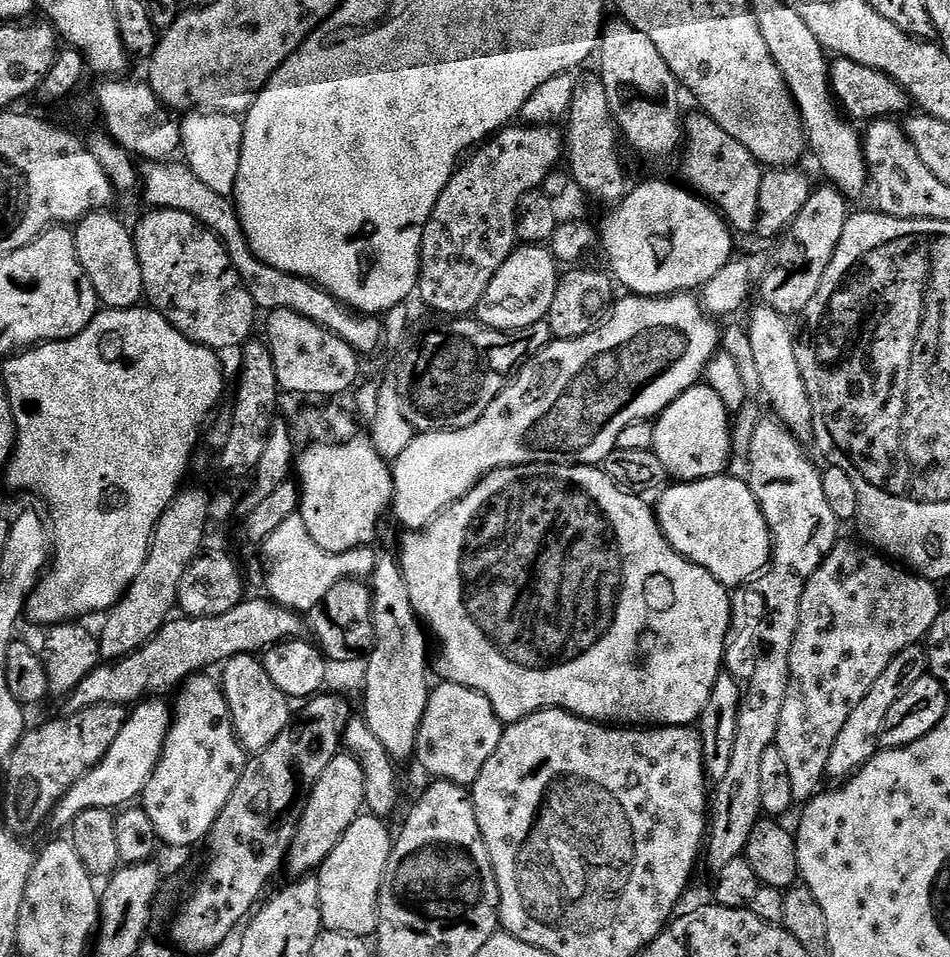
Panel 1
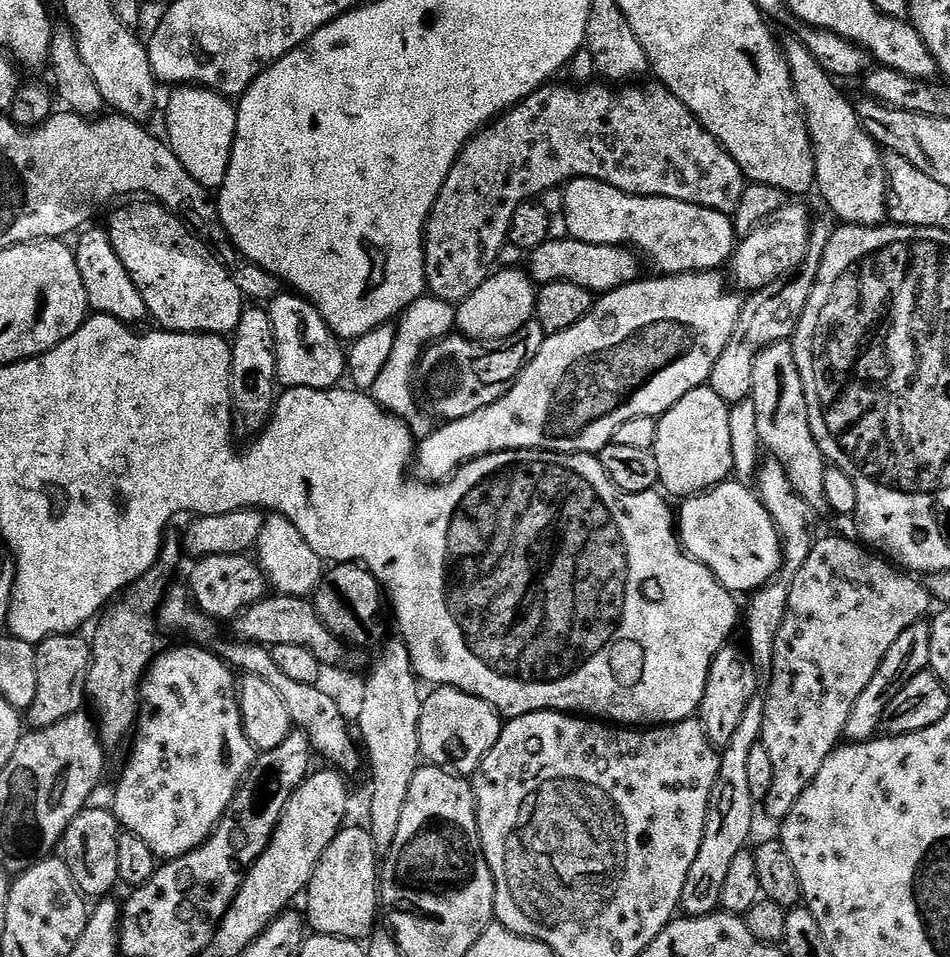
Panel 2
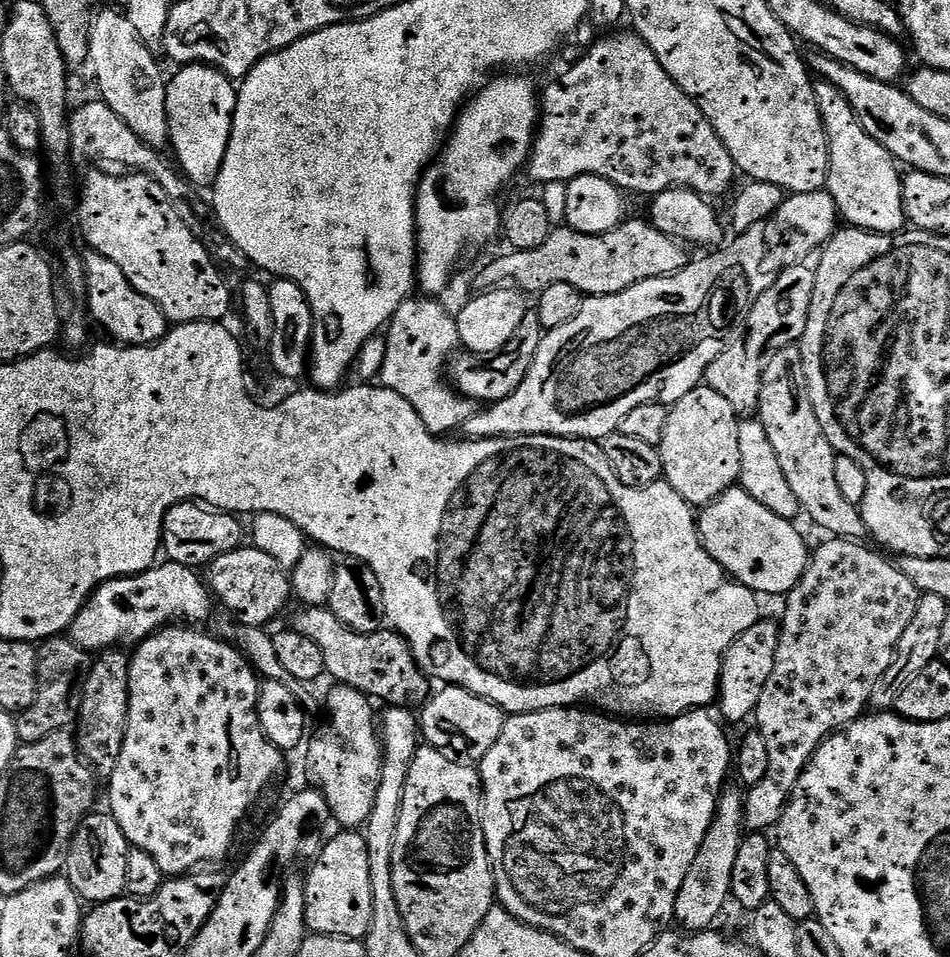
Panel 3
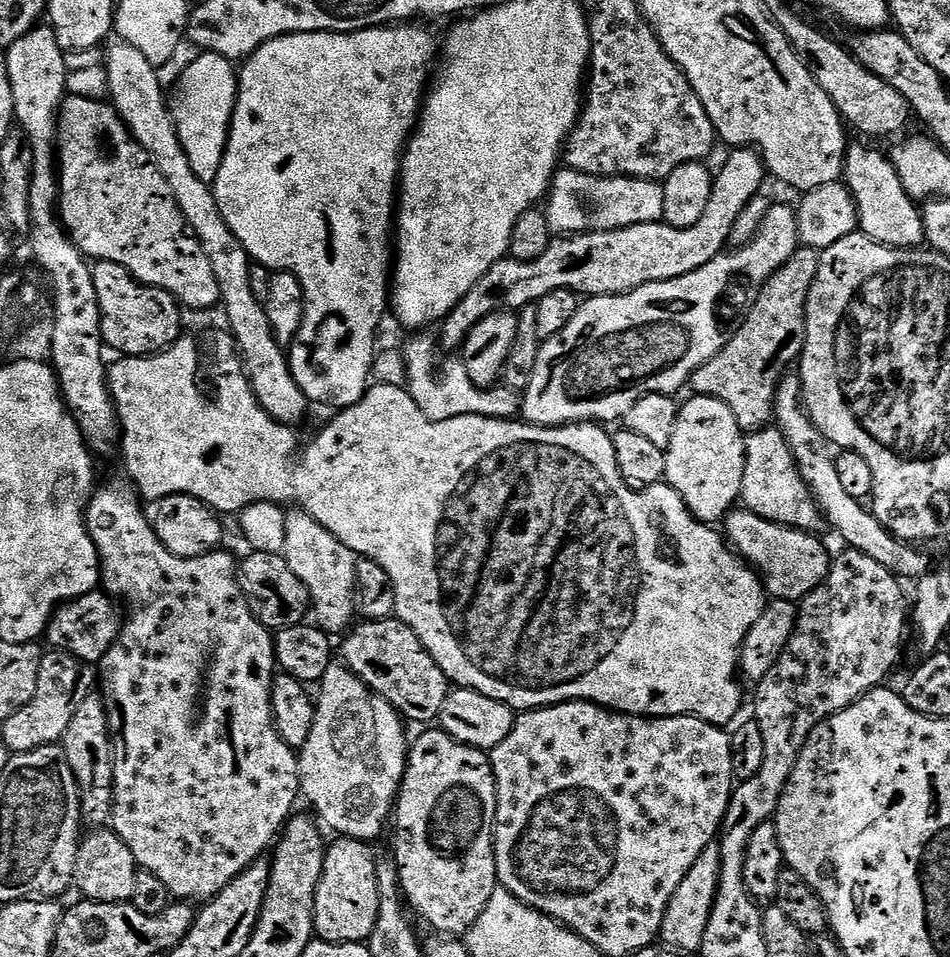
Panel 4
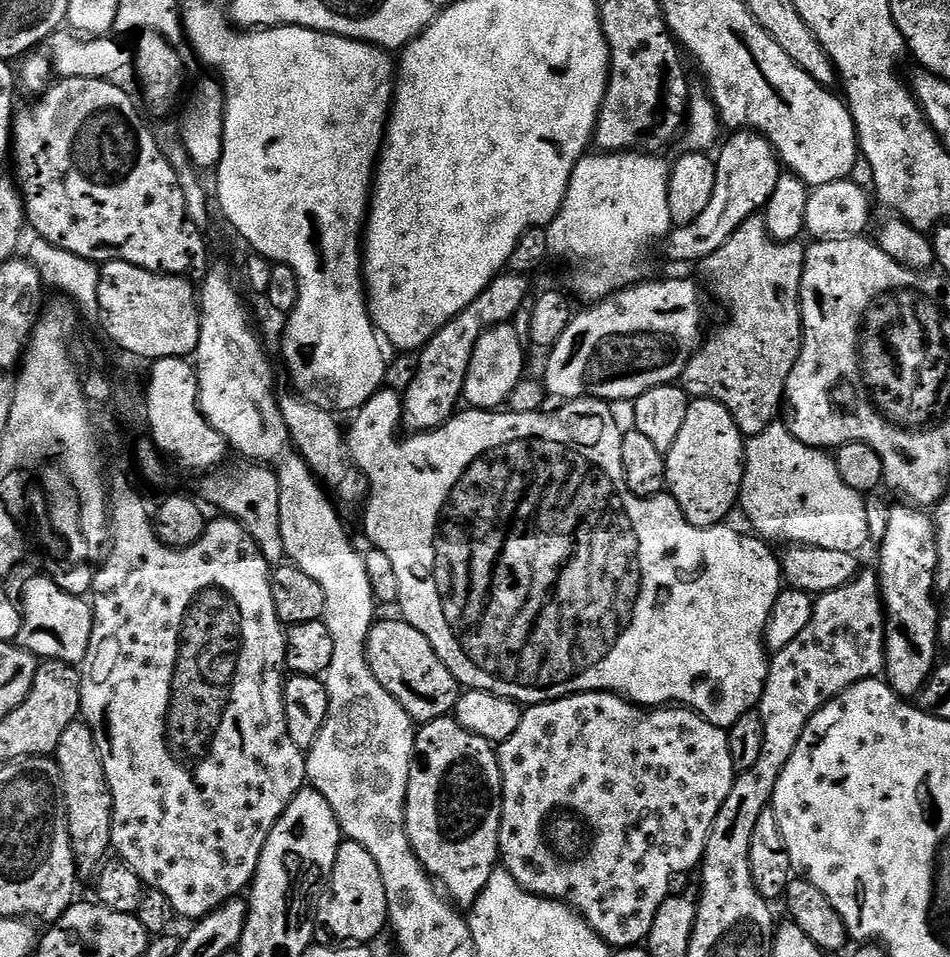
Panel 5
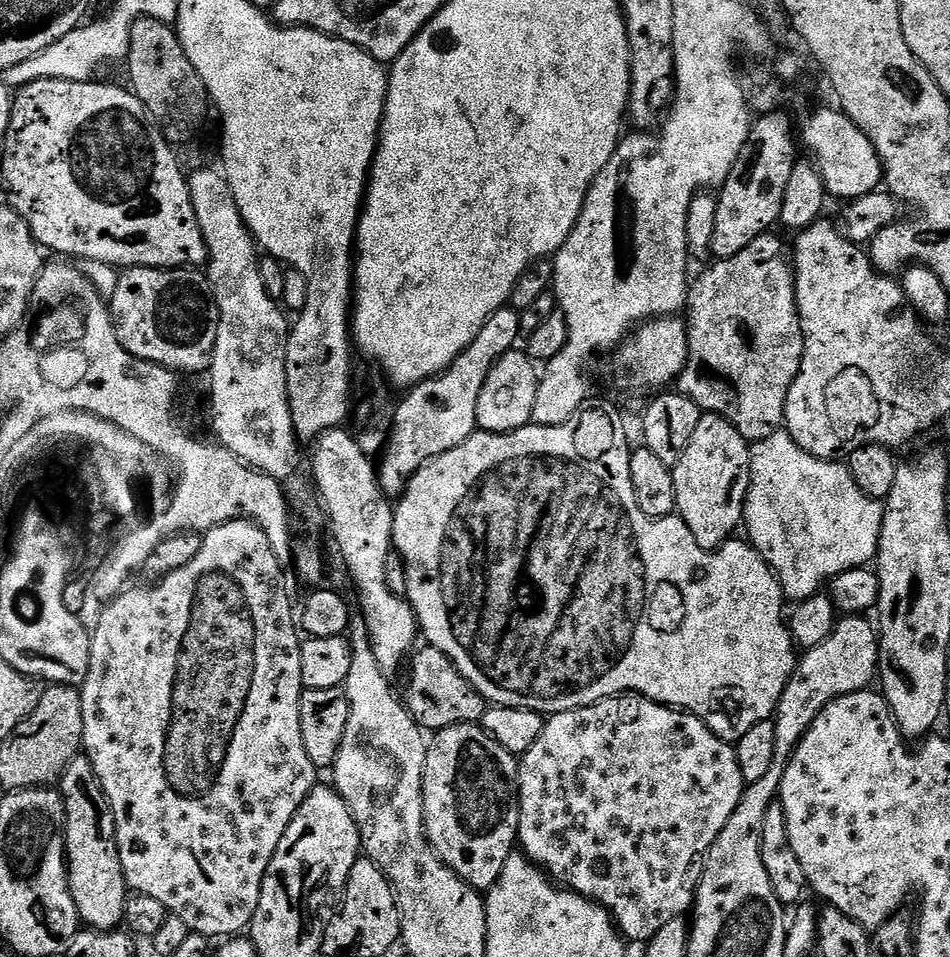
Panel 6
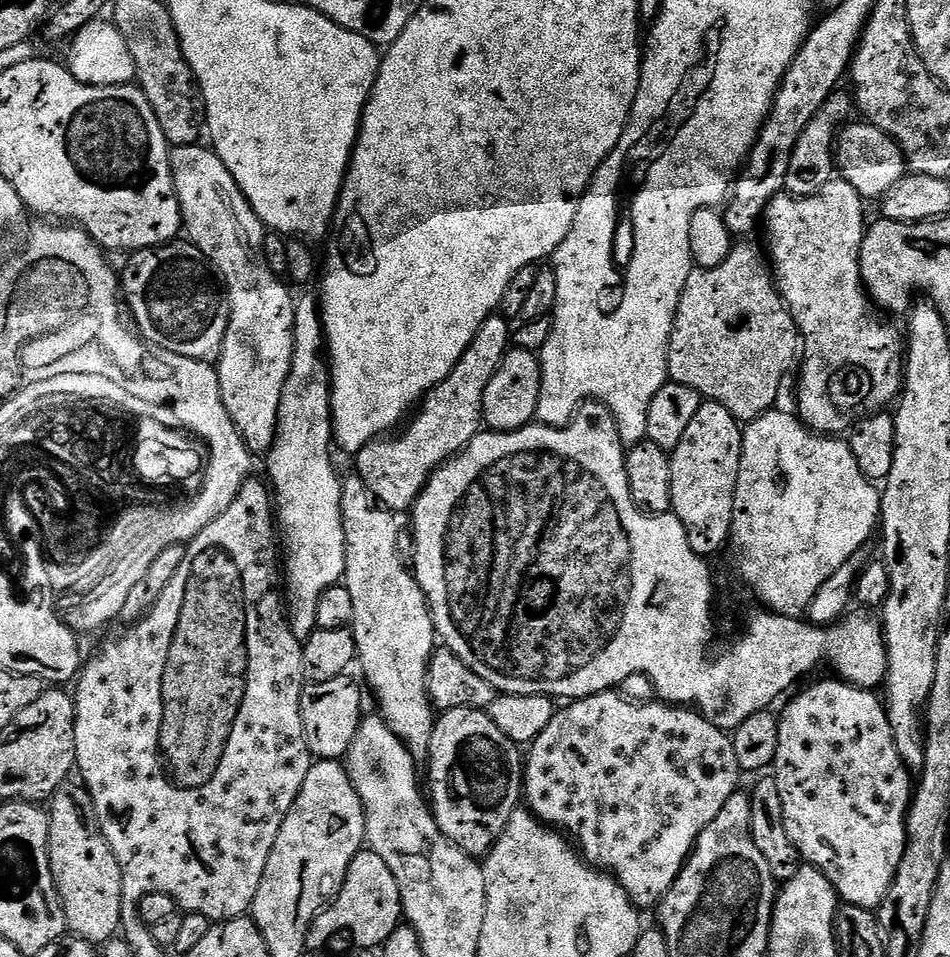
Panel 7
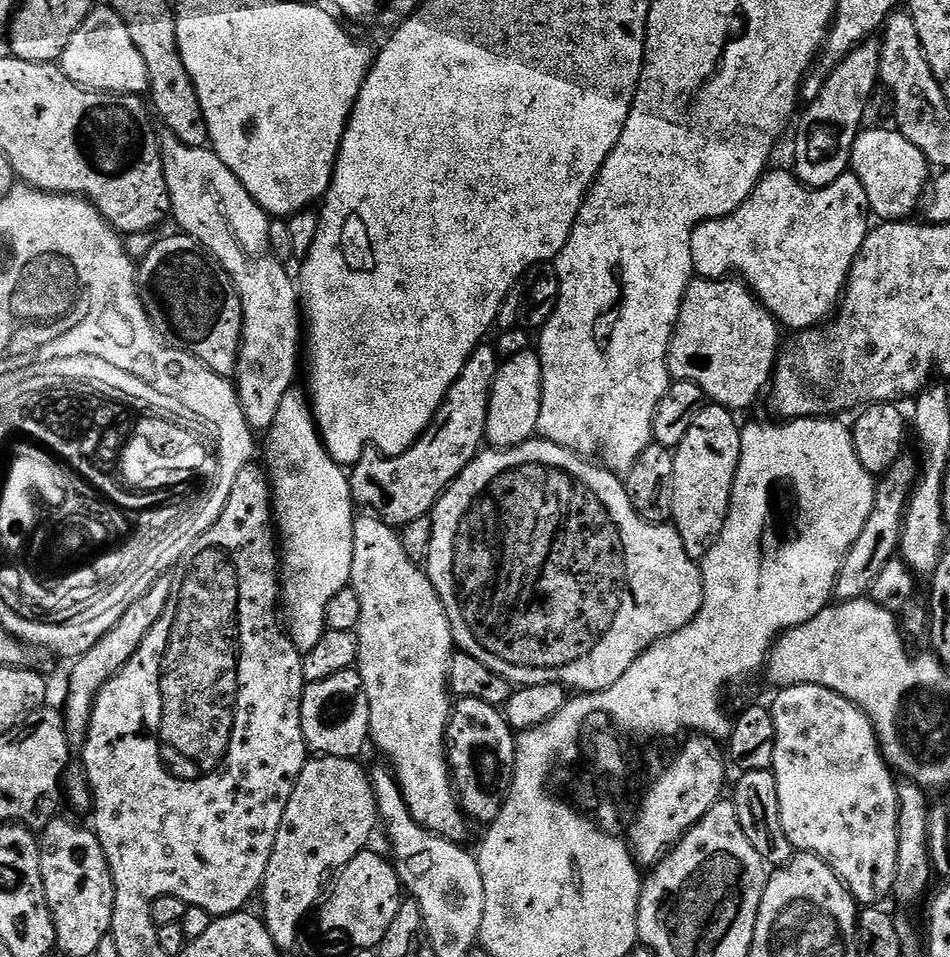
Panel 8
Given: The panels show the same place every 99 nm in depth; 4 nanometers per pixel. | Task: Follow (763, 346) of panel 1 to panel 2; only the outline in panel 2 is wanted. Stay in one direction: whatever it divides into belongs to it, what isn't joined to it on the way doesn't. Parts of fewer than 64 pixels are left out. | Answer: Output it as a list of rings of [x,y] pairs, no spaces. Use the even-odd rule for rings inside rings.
[[[780,341],[764,348],[756,356],[754,368],[754,382],[752,401],[755,406],[755,412],[759,416],[758,430],[763,447],[768,451],[772,450],[771,455],[780,461],[791,479],[792,488],[807,503],[814,508],[824,506],[826,499],[825,478],[828,471],[828,462],[822,450],[821,441],[814,434],[812,428],[812,412],[808,400],[808,387],[803,380],[800,362],[791,341]]]

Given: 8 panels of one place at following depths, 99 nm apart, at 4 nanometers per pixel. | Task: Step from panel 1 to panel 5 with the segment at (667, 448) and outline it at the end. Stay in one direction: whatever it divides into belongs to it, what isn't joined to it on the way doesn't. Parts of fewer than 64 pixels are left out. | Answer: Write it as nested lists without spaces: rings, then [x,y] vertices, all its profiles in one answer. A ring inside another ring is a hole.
[[[696,398],[686,410],[686,422],[674,446],[664,457],[666,488],[678,502],[682,514],[699,528],[712,528],[725,523],[737,507],[744,481],[744,449],[746,437],[734,422],[730,410],[717,400]]]

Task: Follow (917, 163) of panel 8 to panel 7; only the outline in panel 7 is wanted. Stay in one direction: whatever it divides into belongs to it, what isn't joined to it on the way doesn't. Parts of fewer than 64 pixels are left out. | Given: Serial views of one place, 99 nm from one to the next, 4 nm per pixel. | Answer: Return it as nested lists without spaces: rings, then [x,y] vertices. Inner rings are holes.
[[[849,123],[839,133],[836,141],[836,163],[839,175],[846,182],[850,182],[854,190],[858,190],[860,197],[868,202],[871,200],[876,202],[906,175],[904,151],[895,140],[891,140],[885,132],[878,130],[873,124],[859,123]]]

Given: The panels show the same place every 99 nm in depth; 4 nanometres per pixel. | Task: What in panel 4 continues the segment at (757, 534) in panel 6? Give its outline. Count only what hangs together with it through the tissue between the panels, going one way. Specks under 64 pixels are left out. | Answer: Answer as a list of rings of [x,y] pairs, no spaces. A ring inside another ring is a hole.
[[[776,426],[759,429],[747,437],[746,466],[742,478],[742,504],[747,511],[758,514],[775,524],[798,528],[809,534],[821,526],[822,517],[808,484],[799,472],[792,450]]]

